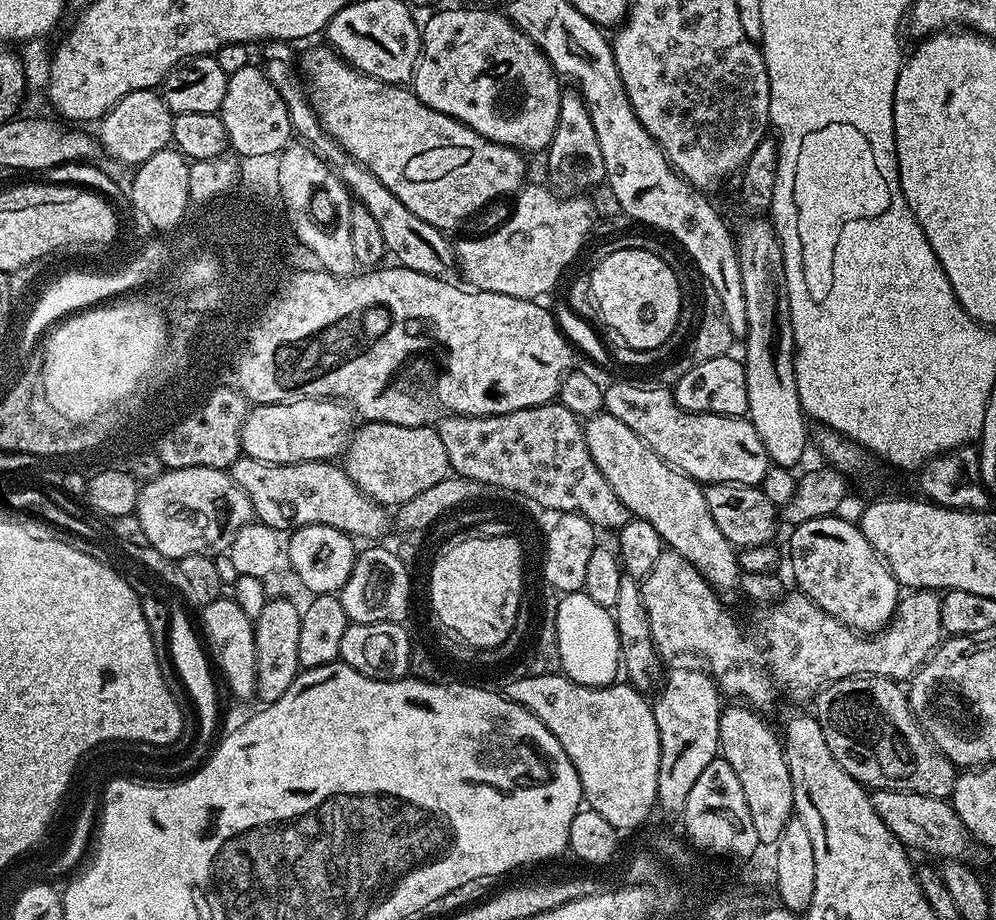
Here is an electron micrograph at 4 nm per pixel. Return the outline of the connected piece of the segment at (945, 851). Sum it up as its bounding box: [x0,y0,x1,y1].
[871,788,974,861]

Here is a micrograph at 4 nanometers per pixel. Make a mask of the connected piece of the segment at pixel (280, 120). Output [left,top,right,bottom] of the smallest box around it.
[218,62,294,158]

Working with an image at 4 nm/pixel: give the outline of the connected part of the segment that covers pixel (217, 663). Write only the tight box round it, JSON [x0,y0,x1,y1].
[198,598,256,700]

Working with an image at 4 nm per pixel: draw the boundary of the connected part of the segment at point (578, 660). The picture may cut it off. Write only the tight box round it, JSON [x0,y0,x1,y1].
[554,591,622,688]

